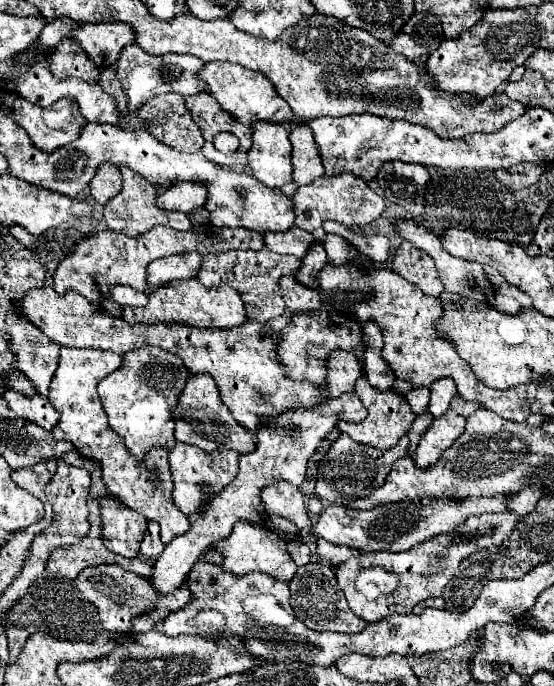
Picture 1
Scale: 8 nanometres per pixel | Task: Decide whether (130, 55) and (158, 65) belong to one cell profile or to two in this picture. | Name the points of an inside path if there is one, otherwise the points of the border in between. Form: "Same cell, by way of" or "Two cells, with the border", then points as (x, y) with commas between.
Same cell, by way of (143, 57)

